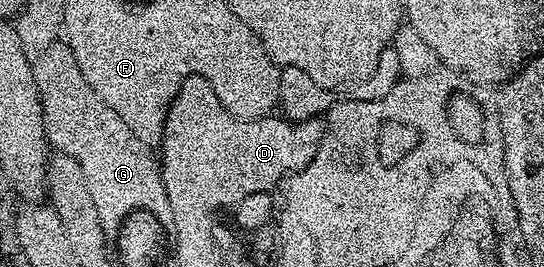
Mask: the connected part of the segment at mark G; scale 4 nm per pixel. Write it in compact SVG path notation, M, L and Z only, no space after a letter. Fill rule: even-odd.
M56 42L49 46L47 50L42 50L41 54L34 57L33 67L35 70L35 81L37 82L37 90L41 98L41 106L43 107L43 125L47 131L48 145L55 152L64 152L69 154L69 158L77 158L77 162L81 162L81 170L85 170L85 182L89 182L89 195L93 197L93 206L97 206L97 218L101 218L101 226L105 230L108 241L115 241L121 230L121 222L129 213L138 208L153 208L156 210L169 209L169 198L165 194L165 186L163 185L163 174L161 171L160 161L157 159L148 145L141 142L141 138L137 138L137 134L133 134L133 130L129 130L129 126L125 126L125 122L121 122L121 118L117 115L117 110L113 110L113 106L109 106L109 102L102 100L97 94L97 90L93 90L93 86L89 86L89 82L85 82L85 74L81 74L81 66L77 66L77 58L73 58L73 50L66 42Z

